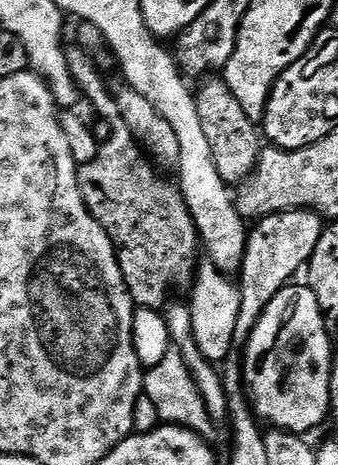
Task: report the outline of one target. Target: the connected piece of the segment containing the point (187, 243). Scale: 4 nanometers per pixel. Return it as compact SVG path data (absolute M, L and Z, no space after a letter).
M78 44L69 45L65 51L73 82L99 115L99 121L110 128L110 137L100 145L96 158L78 169L80 194L92 218L104 226L114 244L120 274L124 274L128 294L135 305L165 309L173 288L189 289L196 279L200 237L194 219L177 183L158 176L159 169L139 148L120 112L117 97L110 92L93 55Z

